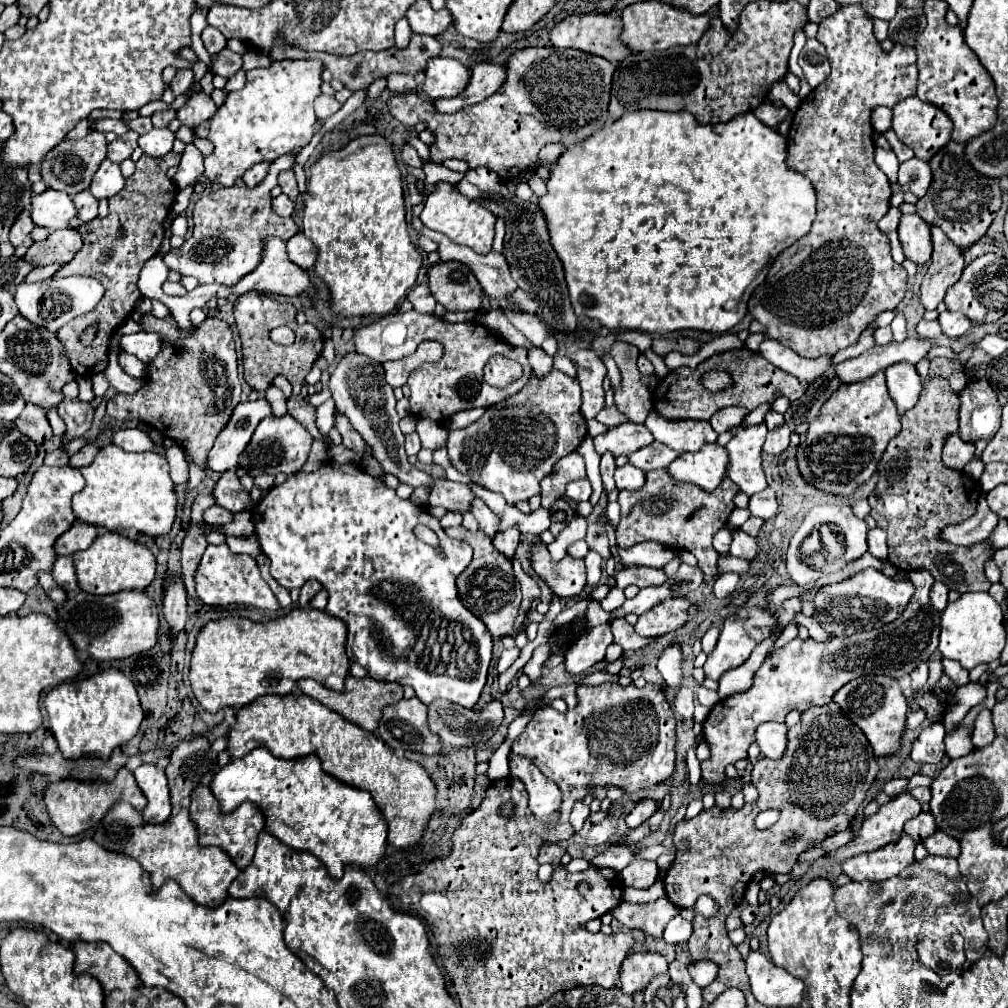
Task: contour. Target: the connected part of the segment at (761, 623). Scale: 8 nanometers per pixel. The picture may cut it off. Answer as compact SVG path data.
M742 607L742 609L738 609L738 613L732 619L726 619L724 621L724 627L720 631L716 649L708 655L708 661L704 665L706 677L718 681L724 671L734 669L734 667L740 667L750 657L752 649L770 635L772 625L774 625L774 615L770 611L758 609L758 607Z

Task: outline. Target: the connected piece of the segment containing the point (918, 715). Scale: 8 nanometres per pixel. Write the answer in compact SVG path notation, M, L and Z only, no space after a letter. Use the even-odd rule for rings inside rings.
M919 708L918 710L914 712L909 712L907 714L907 719L906 719L906 729L915 729L919 727L919 725L922 724L922 722L926 719L926 713L924 709Z

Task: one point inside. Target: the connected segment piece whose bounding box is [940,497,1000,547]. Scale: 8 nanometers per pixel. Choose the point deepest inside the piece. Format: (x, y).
(977, 529)

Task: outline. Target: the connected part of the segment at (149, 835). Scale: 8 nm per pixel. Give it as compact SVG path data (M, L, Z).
M116 803L108 815L100 821L94 841L108 851L124 853L136 859L150 875L152 887L158 889L166 879L174 879L186 895L206 907L216 907L228 897L228 885L238 877L240 869L232 863L228 853L218 847L200 847L196 825L188 817L188 809L172 815L162 825L148 825L142 821L142 813L130 803Z

